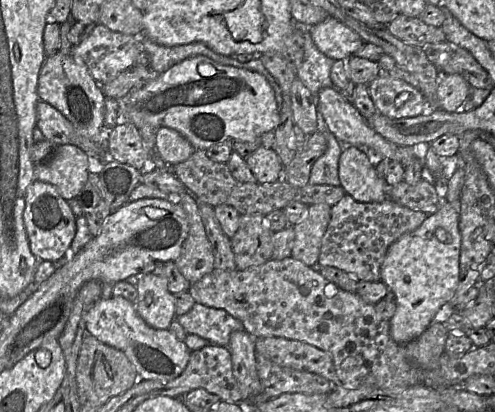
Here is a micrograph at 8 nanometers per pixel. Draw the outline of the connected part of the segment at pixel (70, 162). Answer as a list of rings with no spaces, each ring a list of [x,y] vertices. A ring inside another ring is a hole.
[[[74,145],[57,146],[46,161],[36,165],[37,180],[53,185],[66,201],[77,198],[88,181],[89,156]]]

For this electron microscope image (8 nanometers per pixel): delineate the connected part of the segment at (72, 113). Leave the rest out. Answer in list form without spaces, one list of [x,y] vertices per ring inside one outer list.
[[[55,52],[46,57],[38,79],[40,101],[46,102],[61,112],[75,128],[89,136],[96,136],[103,126],[106,97],[88,68],[77,62],[71,54]]]

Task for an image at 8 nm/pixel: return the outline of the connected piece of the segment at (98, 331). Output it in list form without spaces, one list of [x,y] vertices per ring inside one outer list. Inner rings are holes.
[[[113,296],[99,299],[85,315],[87,332],[100,342],[124,352],[139,379],[168,381],[177,378],[186,368],[191,350],[169,330],[150,327],[138,314],[135,304]]]

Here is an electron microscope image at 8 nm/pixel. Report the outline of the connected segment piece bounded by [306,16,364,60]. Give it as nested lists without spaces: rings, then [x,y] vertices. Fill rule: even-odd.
[[[332,16],[306,29],[317,48],[333,60],[354,55],[364,43],[355,31]]]

